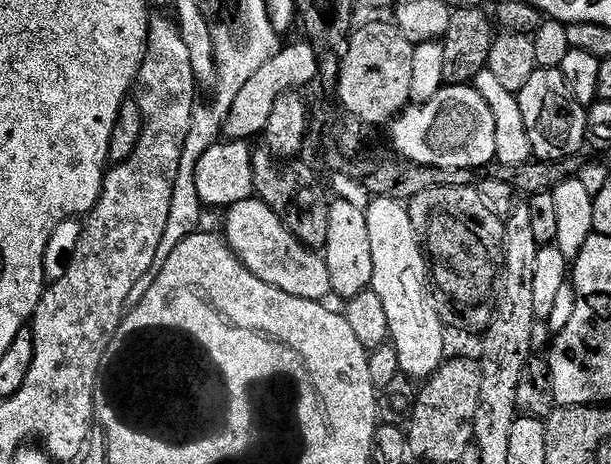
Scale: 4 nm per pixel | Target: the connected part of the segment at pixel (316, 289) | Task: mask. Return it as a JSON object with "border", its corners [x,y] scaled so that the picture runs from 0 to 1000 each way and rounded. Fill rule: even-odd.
{"border":[[[417,425],[368,448],[367,463],[367,513],[372,528],[406,582],[426,597],[426,606],[452,614],[452,623],[494,647],[525,651],[535,642],[534,636],[542,634],[542,599],[532,556],[516,539],[499,532],[458,476],[448,448]]]}

